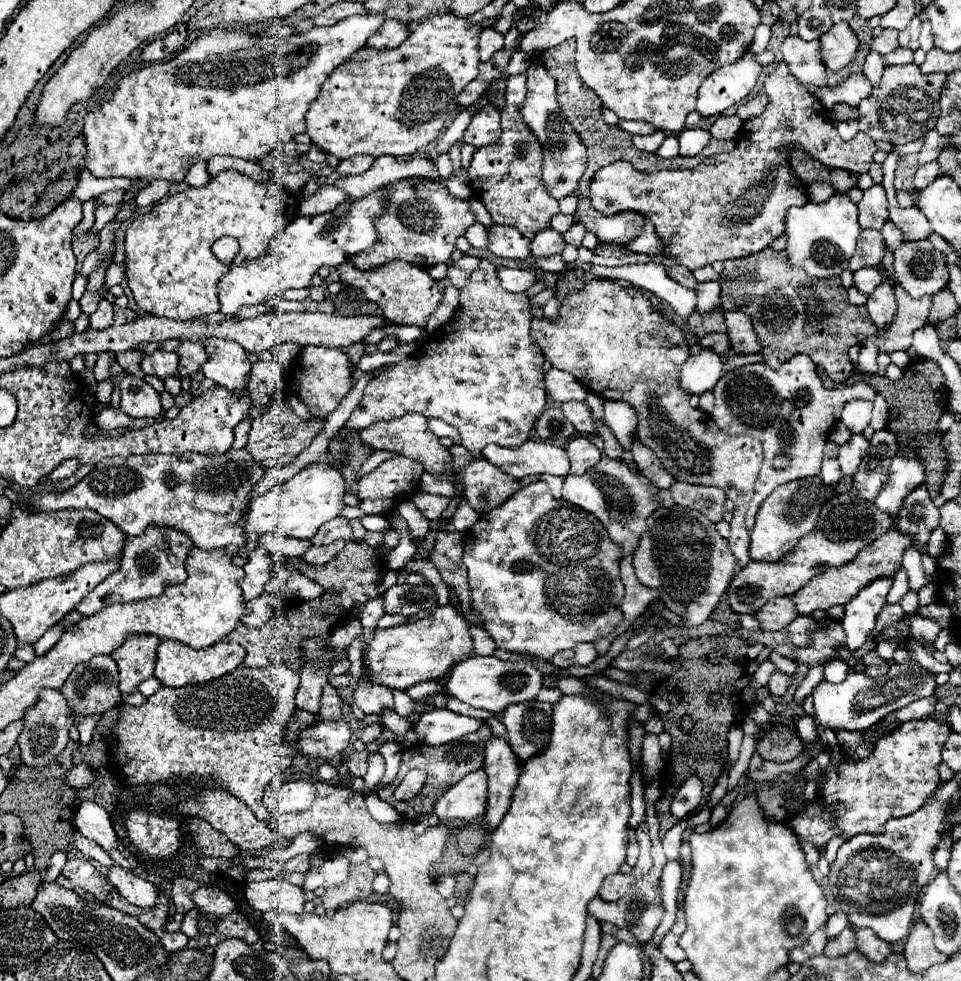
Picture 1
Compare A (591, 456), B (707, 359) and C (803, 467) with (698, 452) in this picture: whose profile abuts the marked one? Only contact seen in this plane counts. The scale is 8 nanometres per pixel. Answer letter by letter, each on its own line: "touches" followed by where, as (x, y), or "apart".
A: apart
B: touches (680, 374)
C: touches (760, 466)

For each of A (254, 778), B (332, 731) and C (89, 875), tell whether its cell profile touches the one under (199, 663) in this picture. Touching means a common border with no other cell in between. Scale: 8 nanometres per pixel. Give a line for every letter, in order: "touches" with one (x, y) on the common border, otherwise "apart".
A: touches (201, 683)
B: apart
C: apart

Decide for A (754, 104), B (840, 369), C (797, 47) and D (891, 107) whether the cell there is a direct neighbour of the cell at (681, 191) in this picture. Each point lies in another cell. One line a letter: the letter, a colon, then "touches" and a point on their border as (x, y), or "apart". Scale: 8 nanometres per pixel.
A: touches (760, 112)
B: touches (747, 255)
C: touches (792, 74)
D: touches (868, 135)

